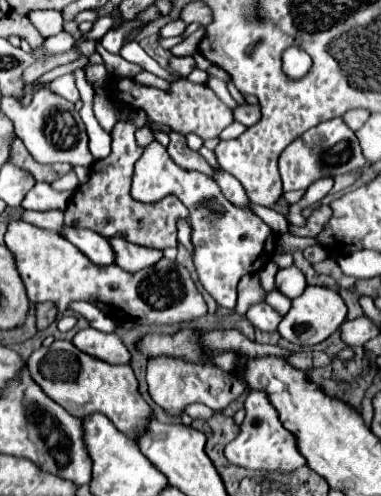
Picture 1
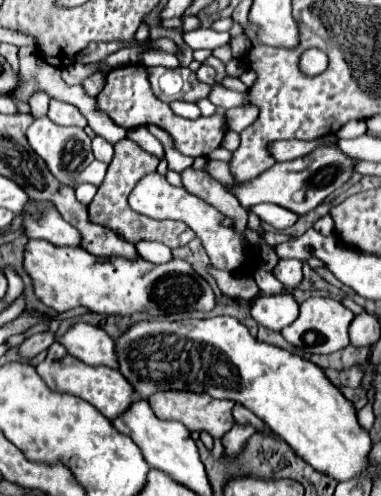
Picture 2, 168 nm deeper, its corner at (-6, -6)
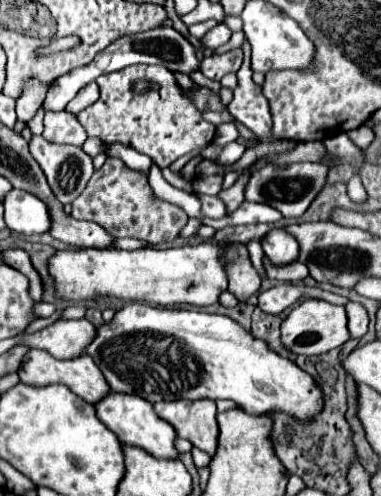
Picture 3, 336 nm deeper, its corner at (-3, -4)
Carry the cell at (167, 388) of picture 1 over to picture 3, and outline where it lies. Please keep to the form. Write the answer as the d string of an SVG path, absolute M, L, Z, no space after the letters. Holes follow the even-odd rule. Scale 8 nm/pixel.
M171 400L171 402L157 402L155 404L155 412L167 420L169 424L173 424L173 428L177 430L179 438L187 438L193 446L209 452L211 456L217 450L217 406L215 400Z

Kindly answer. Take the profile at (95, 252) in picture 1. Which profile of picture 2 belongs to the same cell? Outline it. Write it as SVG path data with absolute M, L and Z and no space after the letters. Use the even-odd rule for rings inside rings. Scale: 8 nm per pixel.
M28 200L22 212L22 232L26 238L48 240L56 246L80 246L80 232L62 220L56 208L38 208L34 200Z

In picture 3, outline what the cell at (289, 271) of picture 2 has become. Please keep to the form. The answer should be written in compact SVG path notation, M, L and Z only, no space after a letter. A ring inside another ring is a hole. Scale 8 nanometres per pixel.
M283 228L271 230L261 240L261 244L263 244L263 252L267 254L267 258L277 266L289 266L299 260L297 240L291 234L287 234Z

